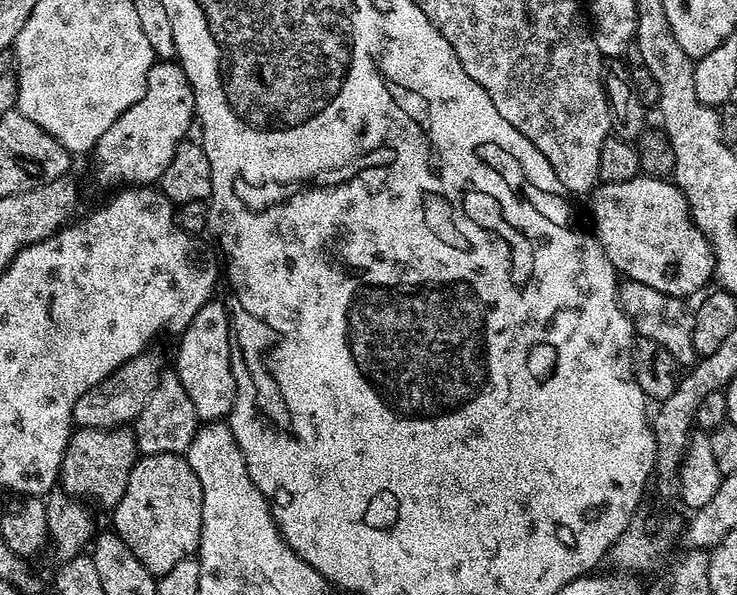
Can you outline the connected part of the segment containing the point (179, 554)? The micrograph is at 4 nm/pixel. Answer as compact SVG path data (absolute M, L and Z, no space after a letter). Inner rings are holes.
M141 455L130 470L122 498L111 513L114 531L153 576L165 576L178 562L197 555L202 534L202 486L183 455Z

